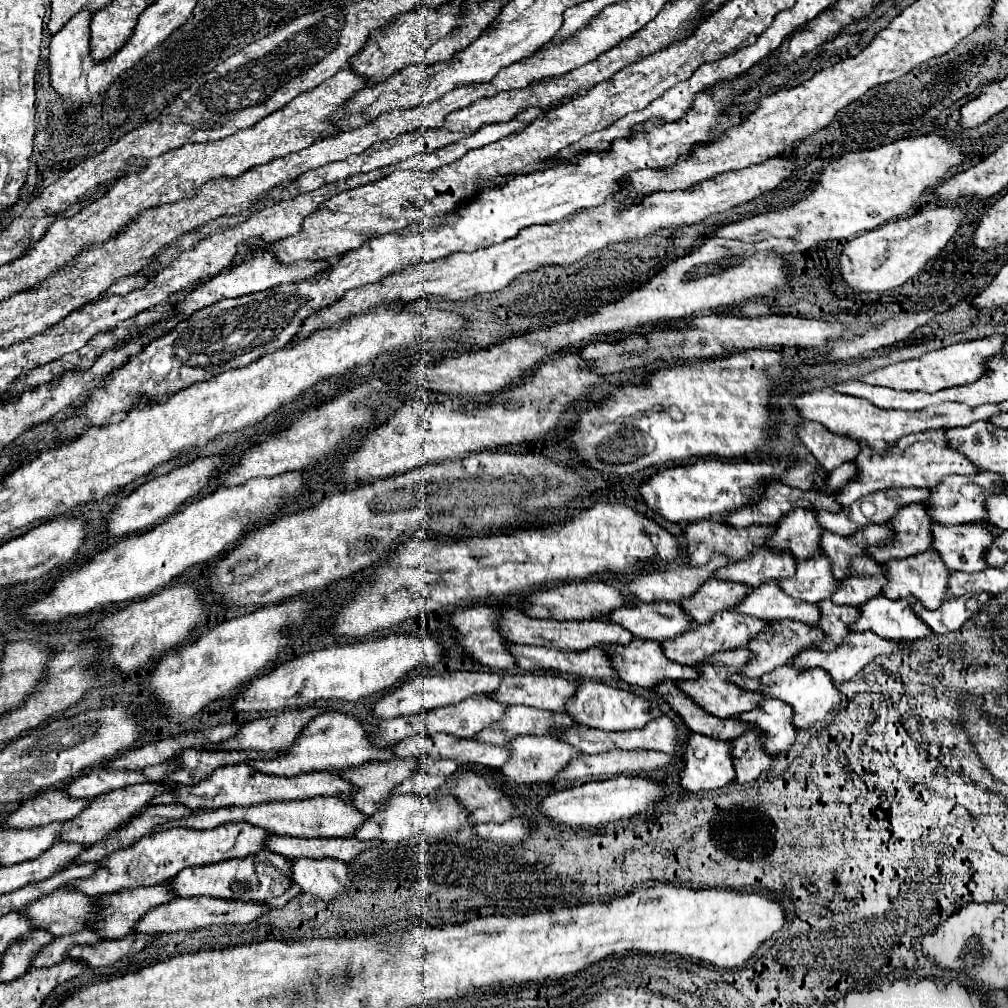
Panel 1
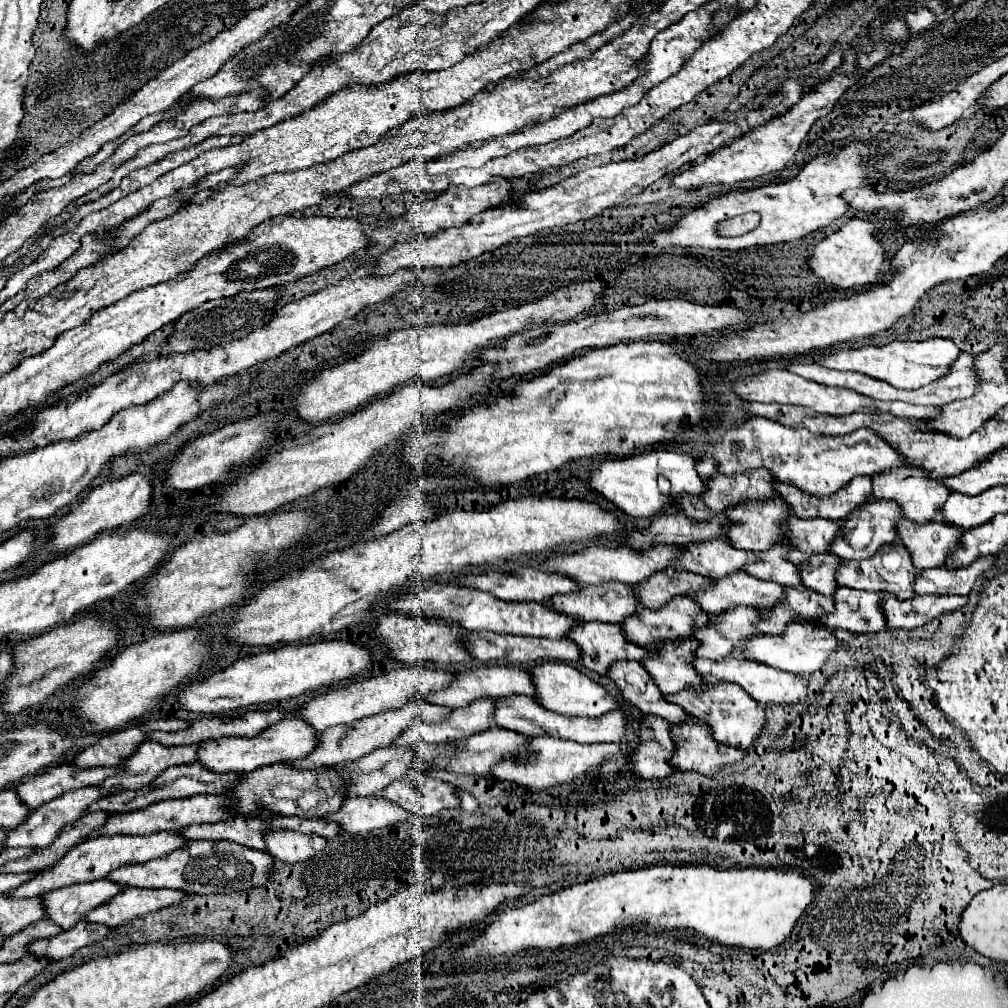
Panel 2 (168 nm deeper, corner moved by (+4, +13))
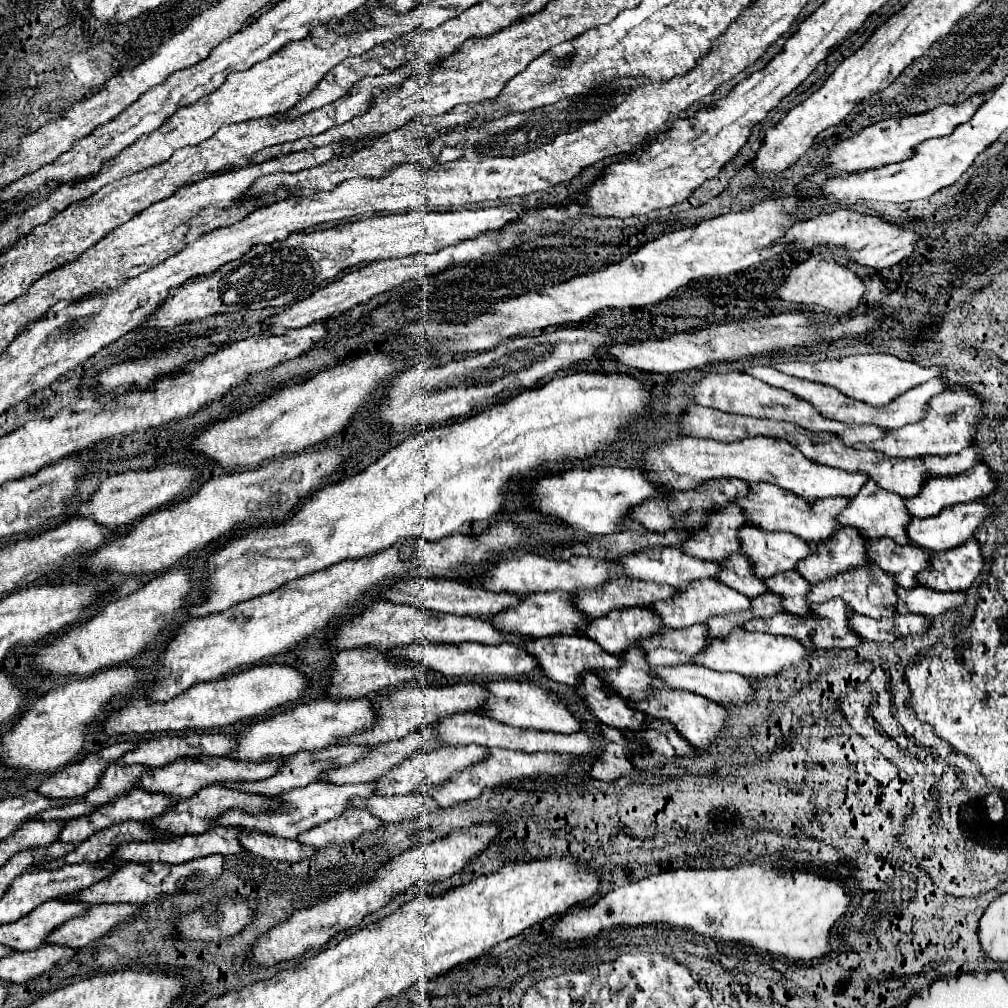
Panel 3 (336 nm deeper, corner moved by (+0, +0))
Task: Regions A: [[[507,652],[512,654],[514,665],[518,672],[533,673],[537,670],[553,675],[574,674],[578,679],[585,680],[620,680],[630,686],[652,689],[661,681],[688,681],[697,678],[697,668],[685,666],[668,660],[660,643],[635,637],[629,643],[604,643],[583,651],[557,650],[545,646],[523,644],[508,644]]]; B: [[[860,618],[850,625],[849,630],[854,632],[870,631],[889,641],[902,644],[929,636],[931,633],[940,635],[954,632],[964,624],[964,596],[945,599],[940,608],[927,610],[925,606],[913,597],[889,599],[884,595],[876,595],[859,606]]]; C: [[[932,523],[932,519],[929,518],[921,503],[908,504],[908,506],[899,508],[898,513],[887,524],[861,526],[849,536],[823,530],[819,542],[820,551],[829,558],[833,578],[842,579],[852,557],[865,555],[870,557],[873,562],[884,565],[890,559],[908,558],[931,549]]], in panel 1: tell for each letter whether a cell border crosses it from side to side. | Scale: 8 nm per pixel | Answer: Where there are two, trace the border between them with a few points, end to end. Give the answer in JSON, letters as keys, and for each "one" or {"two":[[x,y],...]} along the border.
{"A":{"two":[[601,646],[600,648],[608,656],[611,668],[618,679]]},"B":{"two":[[916,600],[911,605],[911,610],[931,632]]},"C":{"two":[[887,524],[892,532],[892,538],[881,544],[872,545],[864,552],[865,554]]}}

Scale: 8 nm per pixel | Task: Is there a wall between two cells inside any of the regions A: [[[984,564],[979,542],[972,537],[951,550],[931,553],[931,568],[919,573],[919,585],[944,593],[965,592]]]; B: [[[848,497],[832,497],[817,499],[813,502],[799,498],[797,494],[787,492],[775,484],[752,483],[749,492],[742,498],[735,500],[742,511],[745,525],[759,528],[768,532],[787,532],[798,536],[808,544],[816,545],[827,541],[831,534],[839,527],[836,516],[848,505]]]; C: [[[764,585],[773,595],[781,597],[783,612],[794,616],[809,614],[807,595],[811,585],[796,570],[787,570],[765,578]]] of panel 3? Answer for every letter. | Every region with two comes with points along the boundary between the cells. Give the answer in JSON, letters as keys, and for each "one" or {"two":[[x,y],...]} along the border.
{"A":"one","B":"one","C":"one"}

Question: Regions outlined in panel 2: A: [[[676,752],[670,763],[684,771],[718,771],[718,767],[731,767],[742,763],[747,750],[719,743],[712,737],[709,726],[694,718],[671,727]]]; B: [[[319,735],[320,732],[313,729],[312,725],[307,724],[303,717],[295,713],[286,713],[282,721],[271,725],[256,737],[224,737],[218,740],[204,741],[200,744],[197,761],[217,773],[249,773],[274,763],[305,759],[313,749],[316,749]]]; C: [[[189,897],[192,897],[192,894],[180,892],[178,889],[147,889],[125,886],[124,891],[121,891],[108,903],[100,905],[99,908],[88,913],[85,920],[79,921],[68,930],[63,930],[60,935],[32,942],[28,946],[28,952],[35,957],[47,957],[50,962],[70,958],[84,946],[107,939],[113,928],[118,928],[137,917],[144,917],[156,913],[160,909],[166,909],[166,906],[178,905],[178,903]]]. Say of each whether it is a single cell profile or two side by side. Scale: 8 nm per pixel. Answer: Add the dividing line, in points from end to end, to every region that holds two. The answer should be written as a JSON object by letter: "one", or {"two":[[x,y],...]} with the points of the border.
{"A":"one","B":"one","C":{"two":[[85,920],[98,922],[112,928]]}}

